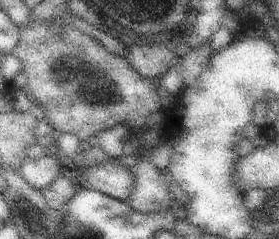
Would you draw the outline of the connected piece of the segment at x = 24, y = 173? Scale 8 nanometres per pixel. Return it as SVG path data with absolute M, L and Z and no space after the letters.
M33 153L27 155L27 159L21 165L21 177L37 191L47 189L65 169L59 165L57 157L49 157L47 153Z

